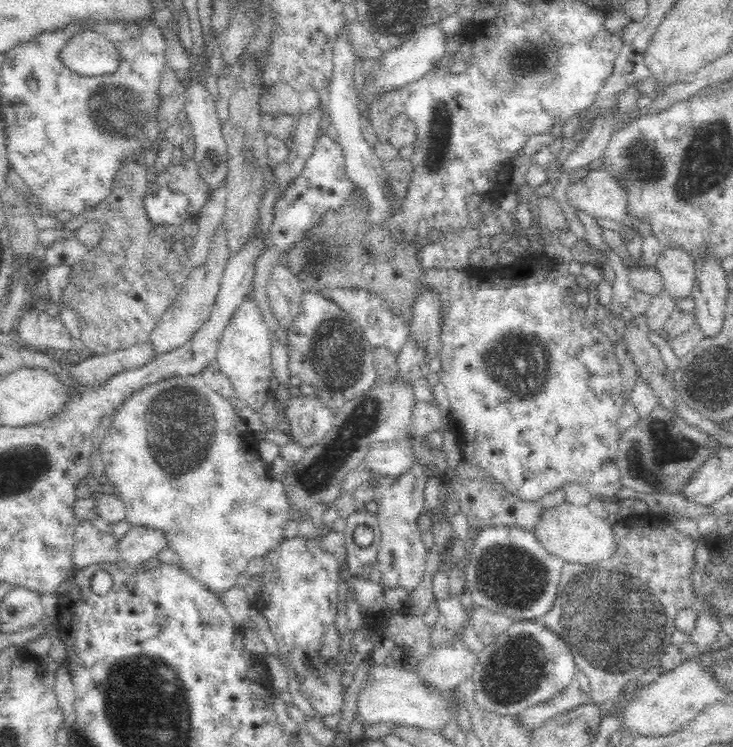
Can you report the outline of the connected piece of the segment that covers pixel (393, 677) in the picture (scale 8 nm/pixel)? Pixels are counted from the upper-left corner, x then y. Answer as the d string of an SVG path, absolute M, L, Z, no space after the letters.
M374 663L366 673L366 681L362 684L358 698L356 698L356 714L372 723L396 722L410 726L423 726L441 730L442 724L449 722L447 703L452 700L451 693L446 695L432 695L420 678L410 668L400 669L395 664L380 665Z

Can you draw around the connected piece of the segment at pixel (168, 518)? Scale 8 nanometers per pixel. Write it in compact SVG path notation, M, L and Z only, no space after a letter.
M201 376L168 378L166 381L134 392L118 409L114 410L108 434L103 439L95 454L104 464L103 480L114 486L114 494L124 505L126 523L129 527L144 527L162 534L166 541L165 548L170 549L170 552L174 554L176 562L214 593L221 594L240 584L244 579L250 559L257 556L264 557L273 547L277 547L284 540L283 529L290 504L283 482L274 480L266 474L267 464L259 457L259 441L255 437L255 433L247 426L247 422L236 414L234 401L228 397L217 395L204 383Z

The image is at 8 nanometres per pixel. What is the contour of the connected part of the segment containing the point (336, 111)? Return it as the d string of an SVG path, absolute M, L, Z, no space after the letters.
M339 38L334 52L334 74L328 82L329 86L329 104L327 106L326 116L337 130L338 142L343 147L345 155L345 170L348 178L353 181L354 186L362 188L369 201L373 202L373 218L382 218L386 210L391 211L389 207L388 194L384 189L384 184L391 179L385 172L380 155L373 150L368 142L362 137L362 126L360 124L360 110L356 107L356 87L353 77L353 66L355 57L352 55L349 43L345 38Z

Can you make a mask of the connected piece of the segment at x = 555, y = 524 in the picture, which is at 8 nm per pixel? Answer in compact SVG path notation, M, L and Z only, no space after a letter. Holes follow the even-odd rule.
M594 498L589 501L588 505L564 501L558 506L542 508L538 512L539 516L535 519L531 531L546 552L559 556L565 561L588 564L588 562L597 562L602 558L608 558L614 552L612 521L604 506L603 510L593 510L596 504L600 505L601 503L602 499ZM597 516L602 516L605 520L597 518Z

